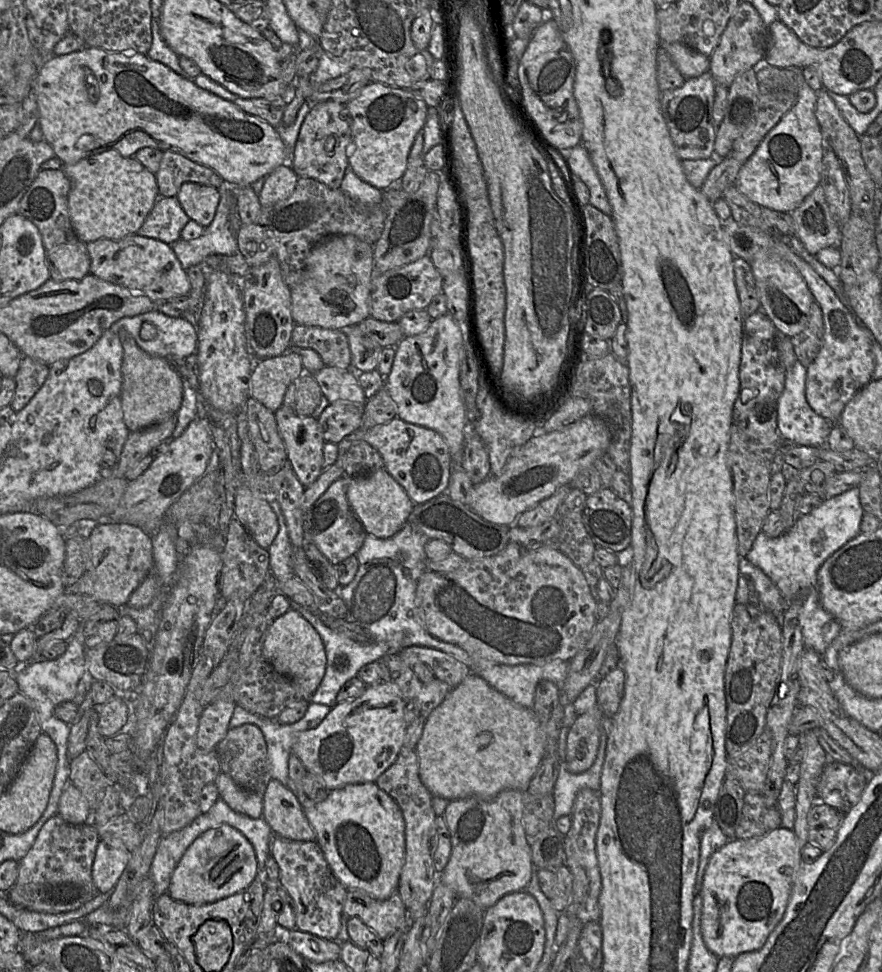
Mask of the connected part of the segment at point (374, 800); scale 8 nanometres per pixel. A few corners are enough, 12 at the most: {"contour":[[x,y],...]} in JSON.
{"contour":[[375,783],[303,809],[347,890],[398,892],[405,821]]}

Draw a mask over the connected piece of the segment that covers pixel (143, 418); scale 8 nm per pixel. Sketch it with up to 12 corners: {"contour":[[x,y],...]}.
{"contour":[[123,340],[121,404],[131,432],[176,415],[183,380]]}

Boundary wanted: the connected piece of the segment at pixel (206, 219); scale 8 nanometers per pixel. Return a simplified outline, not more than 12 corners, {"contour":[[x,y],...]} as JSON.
{"contour":[[184,183],[177,199],[206,228],[215,217],[216,187]]}

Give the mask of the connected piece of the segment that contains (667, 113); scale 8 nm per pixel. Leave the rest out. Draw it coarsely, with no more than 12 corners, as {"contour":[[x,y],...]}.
{"contour":[[705,72],[660,91],[677,156],[714,155],[716,83]]}

